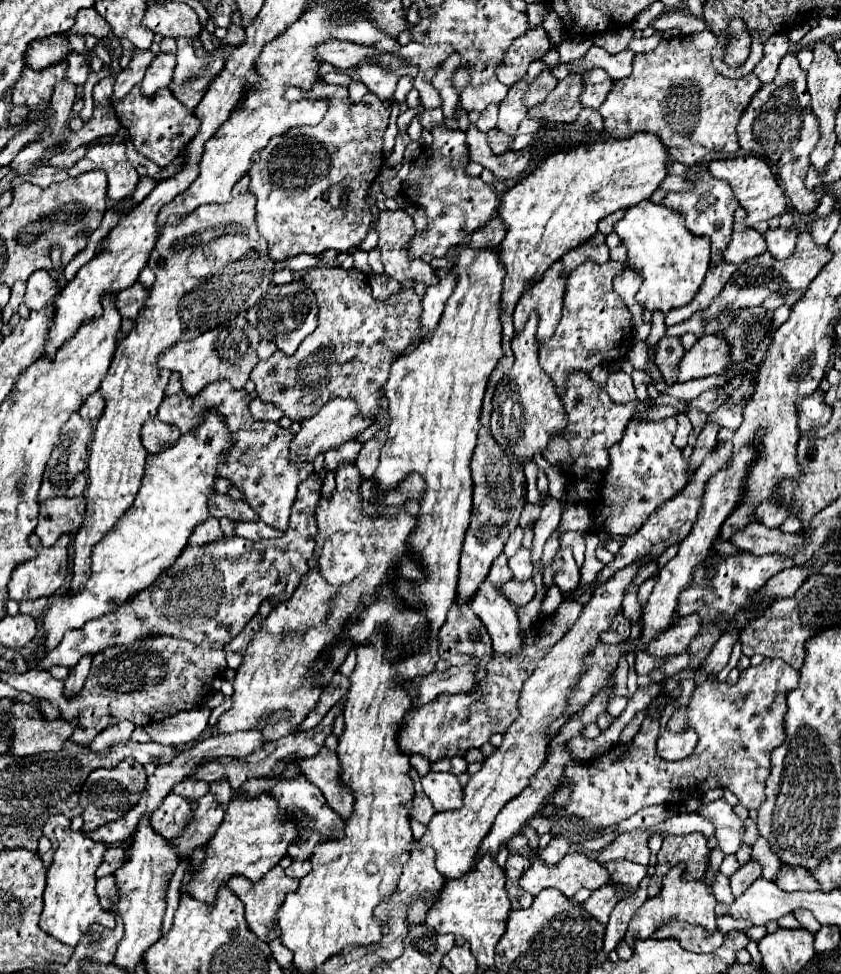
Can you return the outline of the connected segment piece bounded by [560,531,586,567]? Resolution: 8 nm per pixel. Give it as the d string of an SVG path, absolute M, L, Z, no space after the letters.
M566 531L562 537L560 537L560 545L562 547L570 547L574 551L574 559L578 563L578 567L582 567L584 563L584 535L580 531Z

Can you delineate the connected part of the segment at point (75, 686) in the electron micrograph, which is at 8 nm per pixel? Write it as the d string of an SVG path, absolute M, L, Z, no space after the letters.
M86 655L86 657L82 657L76 665L74 665L74 669L72 669L72 673L66 677L66 693L68 695L76 695L80 689L82 689L82 685L84 685L84 681L86 681L86 677L88 677L88 671L90 671L90 665L92 665L92 657L90 655Z

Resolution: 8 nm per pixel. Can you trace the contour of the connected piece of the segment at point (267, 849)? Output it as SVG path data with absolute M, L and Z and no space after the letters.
M262 793L254 799L232 799L220 827L216 829L214 837L206 843L204 863L200 863L200 867L196 867L196 871L192 873L186 891L196 901L202 901L208 907L212 907L220 885L228 883L228 879L234 875L242 875L256 883L262 875L266 875L272 867L278 865L278 861L286 855L286 849L296 839L296 835L298 831L294 823L278 815L278 803L272 799L272 795Z

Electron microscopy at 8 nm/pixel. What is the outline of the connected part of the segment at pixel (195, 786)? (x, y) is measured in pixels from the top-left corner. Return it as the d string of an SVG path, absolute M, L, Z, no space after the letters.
M186 777L184 781L176 783L172 787L172 791L178 793L178 795L182 795L184 799L200 799L208 791L208 783L196 779L196 777Z

